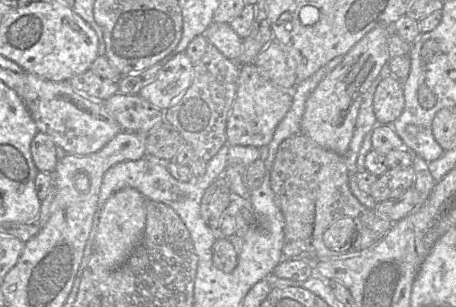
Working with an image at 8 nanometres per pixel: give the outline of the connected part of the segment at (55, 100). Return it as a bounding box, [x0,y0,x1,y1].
[16,72,122,156]

